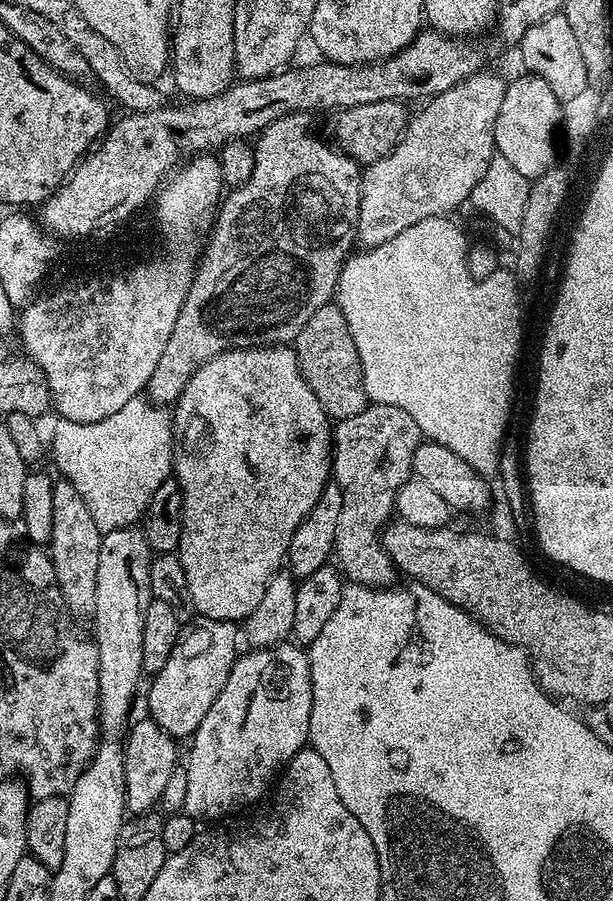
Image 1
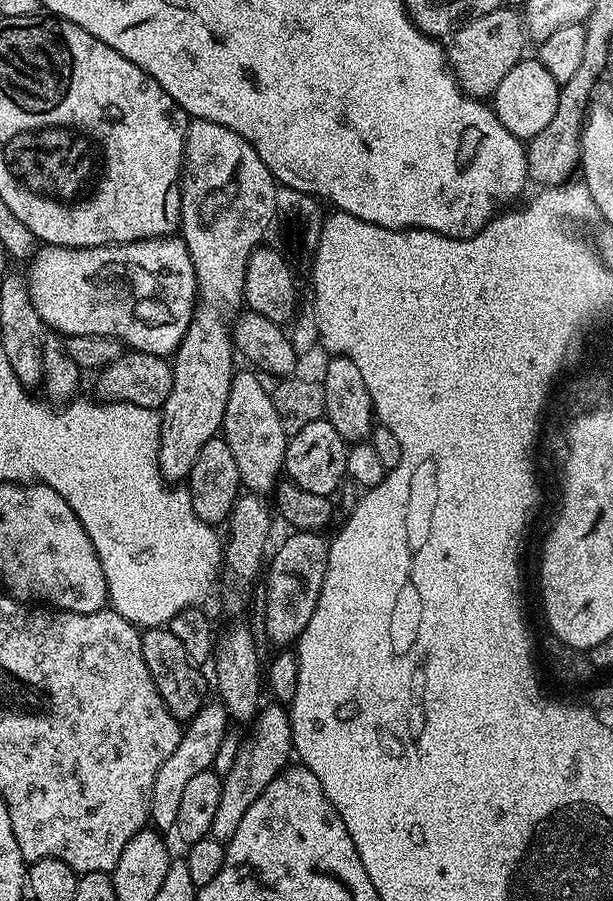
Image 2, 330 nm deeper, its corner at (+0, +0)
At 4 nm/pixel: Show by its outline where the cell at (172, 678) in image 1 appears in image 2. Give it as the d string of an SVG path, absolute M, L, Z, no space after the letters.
M205 703L204 707L198 710L196 717L187 721L178 742L178 750L174 750L170 758L166 758L166 762L158 770L158 778L154 778L154 790L150 794L150 810L152 811L150 820L157 829L175 829L186 782L190 782L194 774L215 765L216 755L220 752L220 743L224 740L224 731L227 730L228 724L230 725L230 717L223 703L215 703Z

